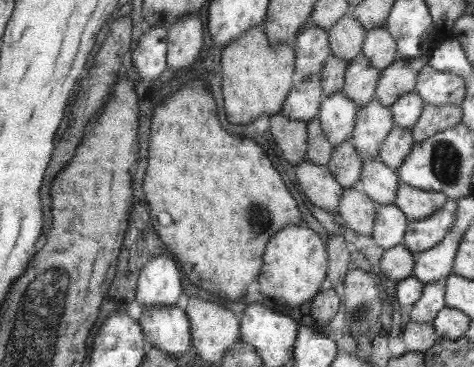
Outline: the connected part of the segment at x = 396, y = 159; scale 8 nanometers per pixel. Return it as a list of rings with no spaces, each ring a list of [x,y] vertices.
[[[394,126],[382,141],[378,157],[381,158],[382,164],[389,166],[391,170],[397,171],[401,167],[402,162],[409,155],[409,149],[412,149],[413,135],[408,128]]]

